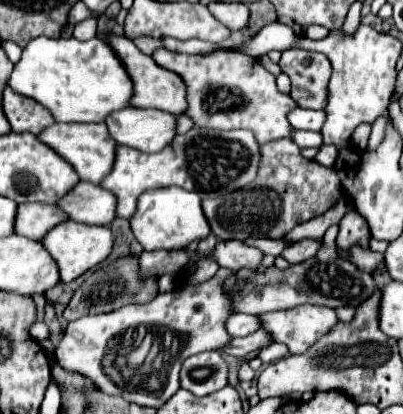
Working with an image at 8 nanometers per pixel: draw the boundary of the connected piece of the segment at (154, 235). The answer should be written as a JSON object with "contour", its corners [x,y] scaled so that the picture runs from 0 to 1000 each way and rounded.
{"contour":[[[412,452],[412,457],[382,457],[357,466],[342,481],[342,505],[323,529],[323,543],[328,543],[333,572],[357,597],[357,606],[457,601],[476,582],[501,582],[526,563],[506,524],[506,510],[496,500],[496,476],[447,452]]]}

